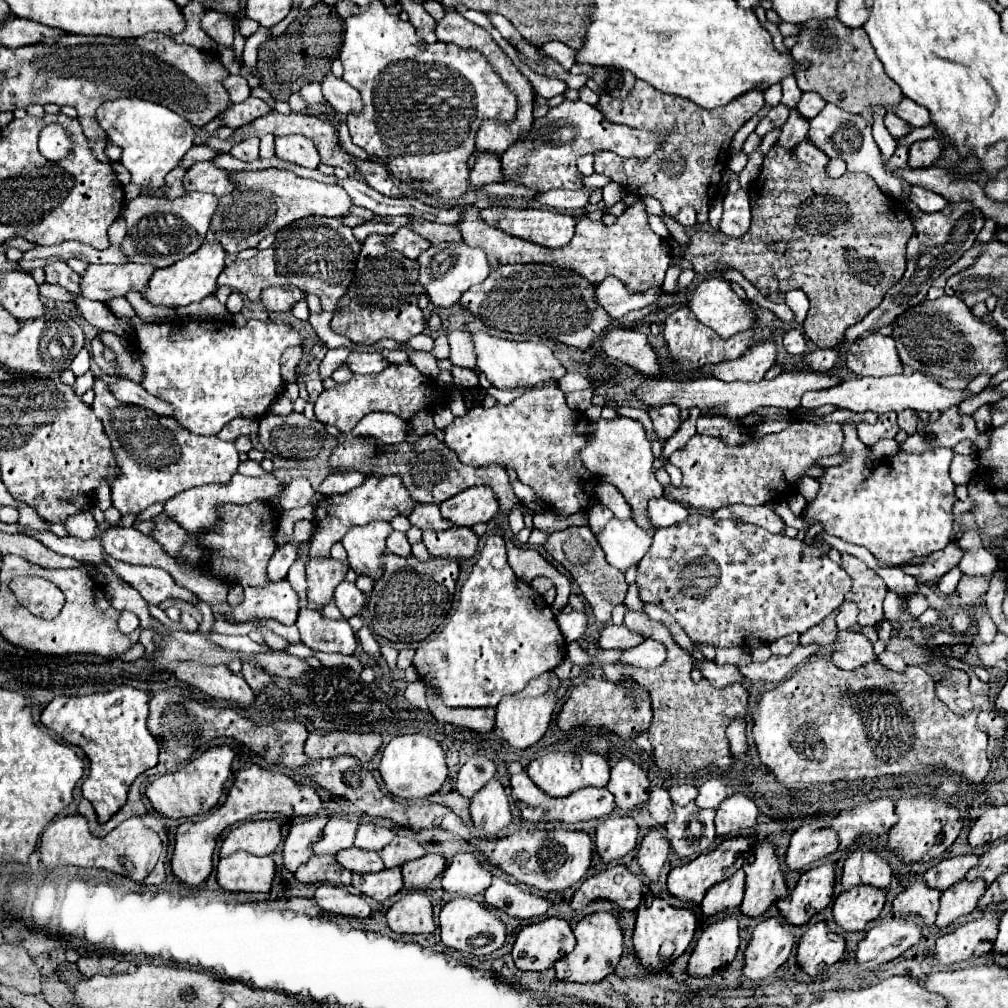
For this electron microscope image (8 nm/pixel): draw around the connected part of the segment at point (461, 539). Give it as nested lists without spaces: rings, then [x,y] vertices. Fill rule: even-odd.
[[[449,528],[449,530],[425,530],[423,544],[431,556],[441,558],[471,558],[477,550],[479,538],[471,528]]]

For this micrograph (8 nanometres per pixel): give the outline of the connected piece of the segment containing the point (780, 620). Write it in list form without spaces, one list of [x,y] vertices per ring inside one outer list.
[[[691,512],[687,516],[687,520],[679,522],[679,524],[673,524],[673,526],[667,526],[667,528],[659,528],[653,536],[653,544],[649,548],[649,552],[643,556],[643,560],[639,562],[639,568],[637,568],[637,584],[639,584],[639,596],[643,602],[653,602],[653,604],[659,604],[663,606],[667,612],[673,614],[673,618],[679,622],[679,626],[687,632],[687,636],[691,640],[697,640],[697,642],[709,642],[713,646],[741,646],[745,650],[749,648],[755,648],[755,646],[767,646],[769,642],[773,642],[775,638],[781,638],[785,634],[791,634],[791,632],[799,632],[803,634],[805,630],[813,628],[815,624],[819,624],[827,614],[831,614],[843,600],[845,600],[845,594],[847,590],[851,588],[851,578],[847,576],[847,572],[835,564],[827,554],[825,550],[821,550],[819,546],[813,546],[813,544],[807,544],[805,540],[799,540],[799,538],[789,538],[785,534],[771,534],[767,532],[765,528],[759,528],[759,526],[753,526],[753,524],[739,524],[739,522],[733,522],[733,520],[717,520],[713,516],[705,516],[705,514],[697,514],[697,512]]]

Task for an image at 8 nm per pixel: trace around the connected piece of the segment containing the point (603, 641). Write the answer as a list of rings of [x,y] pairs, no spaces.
[[[611,624],[611,626],[605,626],[601,636],[599,636],[599,646],[603,650],[611,650],[611,648],[621,648],[621,650],[627,650],[627,648],[633,648],[635,644],[641,644],[645,638],[639,636],[637,632],[631,632],[625,624]]]

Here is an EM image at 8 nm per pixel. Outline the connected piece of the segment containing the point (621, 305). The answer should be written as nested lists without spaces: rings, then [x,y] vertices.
[[[607,276],[597,286],[597,300],[599,304],[609,312],[611,318],[621,318],[633,310],[641,310],[653,302],[657,302],[661,294],[661,288],[649,288],[647,292],[631,292],[627,286],[623,286],[621,280],[615,280],[613,276]]]

